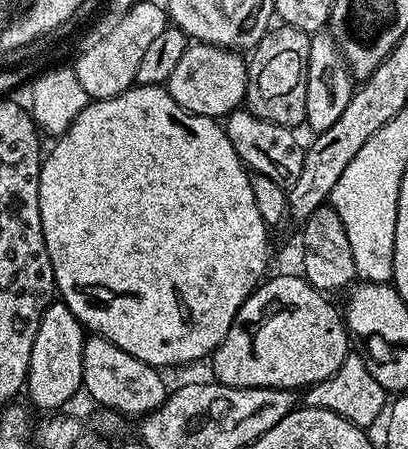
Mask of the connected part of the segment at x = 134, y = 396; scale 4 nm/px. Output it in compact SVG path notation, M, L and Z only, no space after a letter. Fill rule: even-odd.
M94 334L84 339L81 370L82 391L88 392L100 404L100 409L117 412L123 418L142 418L149 412L156 412L169 395L169 387L163 381L164 373L160 369L141 362L141 358L133 358L133 354L125 354L121 346L113 346L113 342Z

